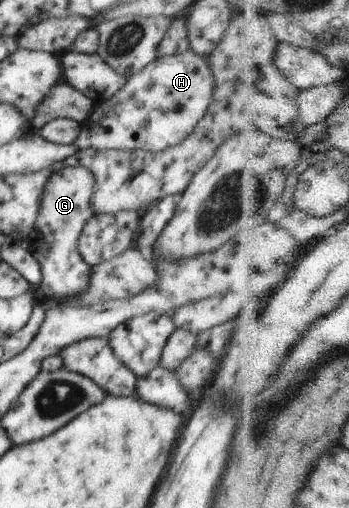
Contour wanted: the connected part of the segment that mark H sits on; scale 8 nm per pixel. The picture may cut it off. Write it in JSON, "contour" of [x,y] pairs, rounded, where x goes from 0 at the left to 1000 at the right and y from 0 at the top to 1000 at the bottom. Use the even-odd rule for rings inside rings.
{"contour":[[[547,94],[481,112],[450,112],[407,140],[364,154],[361,167],[350,167],[309,199],[266,199],[252,234],[229,242],[229,262],[212,281],[223,295],[264,291],[298,297],[309,293],[390,297],[418,293],[447,303],[450,297],[470,297],[481,289],[527,280],[527,274],[562,250],[562,242],[590,226],[596,207],[607,199],[613,152],[585,112],[556,104]]]}

